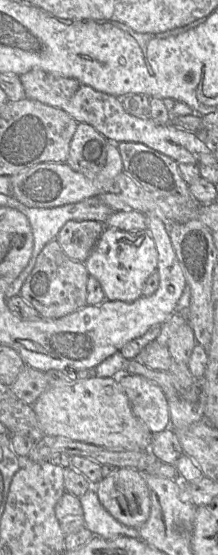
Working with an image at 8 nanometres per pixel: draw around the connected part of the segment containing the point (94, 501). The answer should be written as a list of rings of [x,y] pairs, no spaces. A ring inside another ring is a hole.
[[[92,487],[84,495],[79,497],[83,508],[85,527],[94,536],[104,539],[117,537],[139,538],[138,529],[128,527],[117,521],[100,503],[95,487]]]

